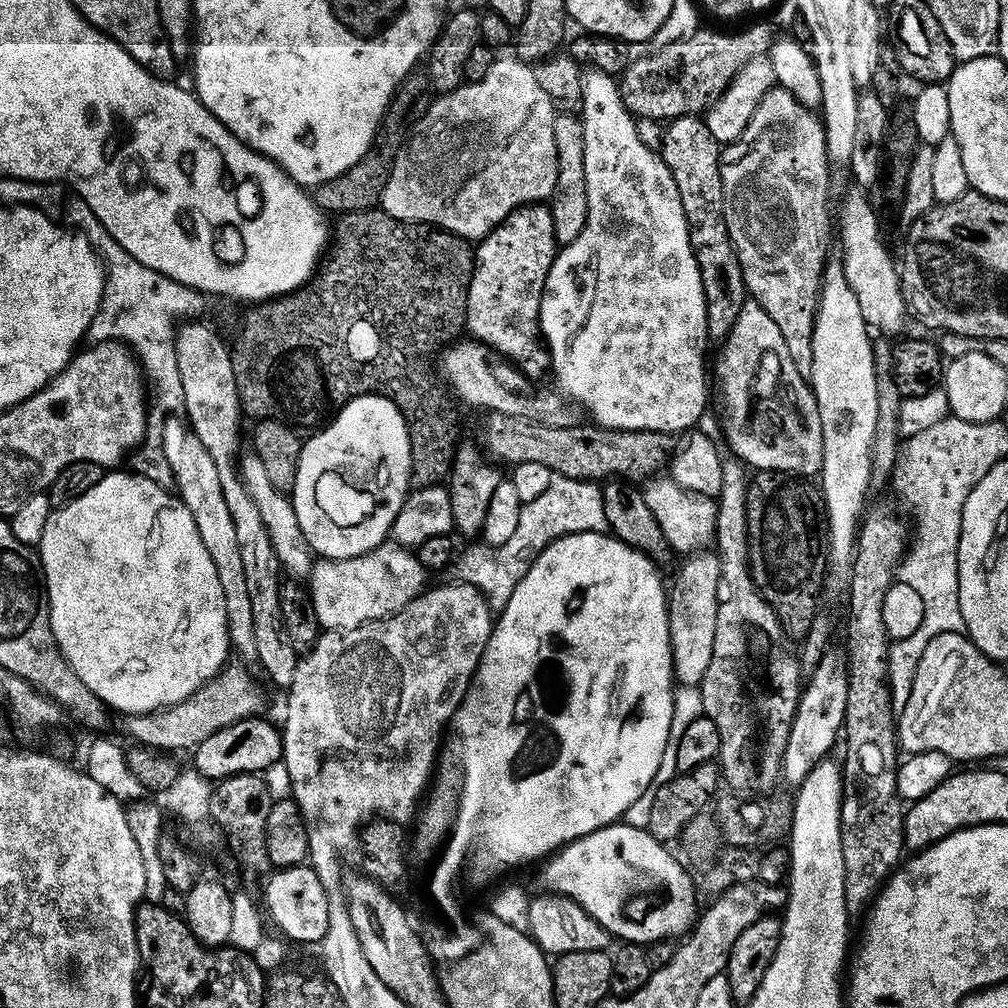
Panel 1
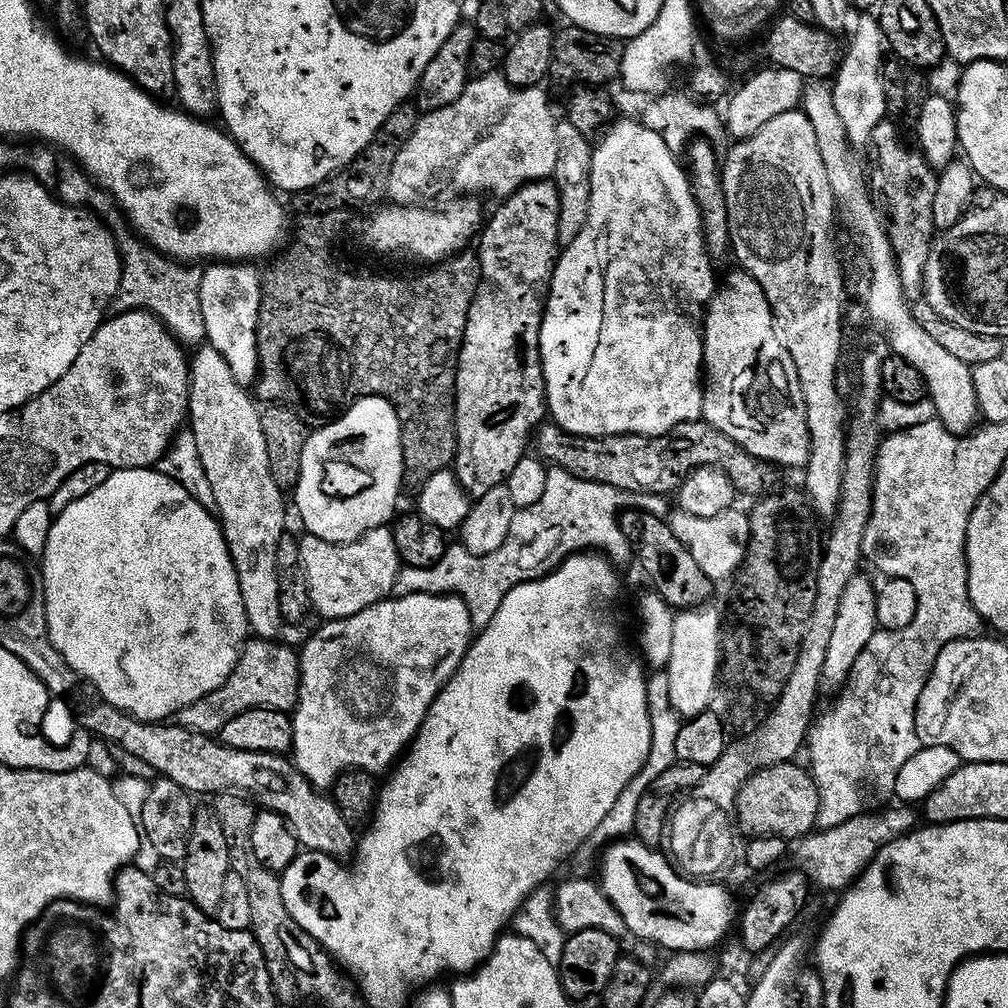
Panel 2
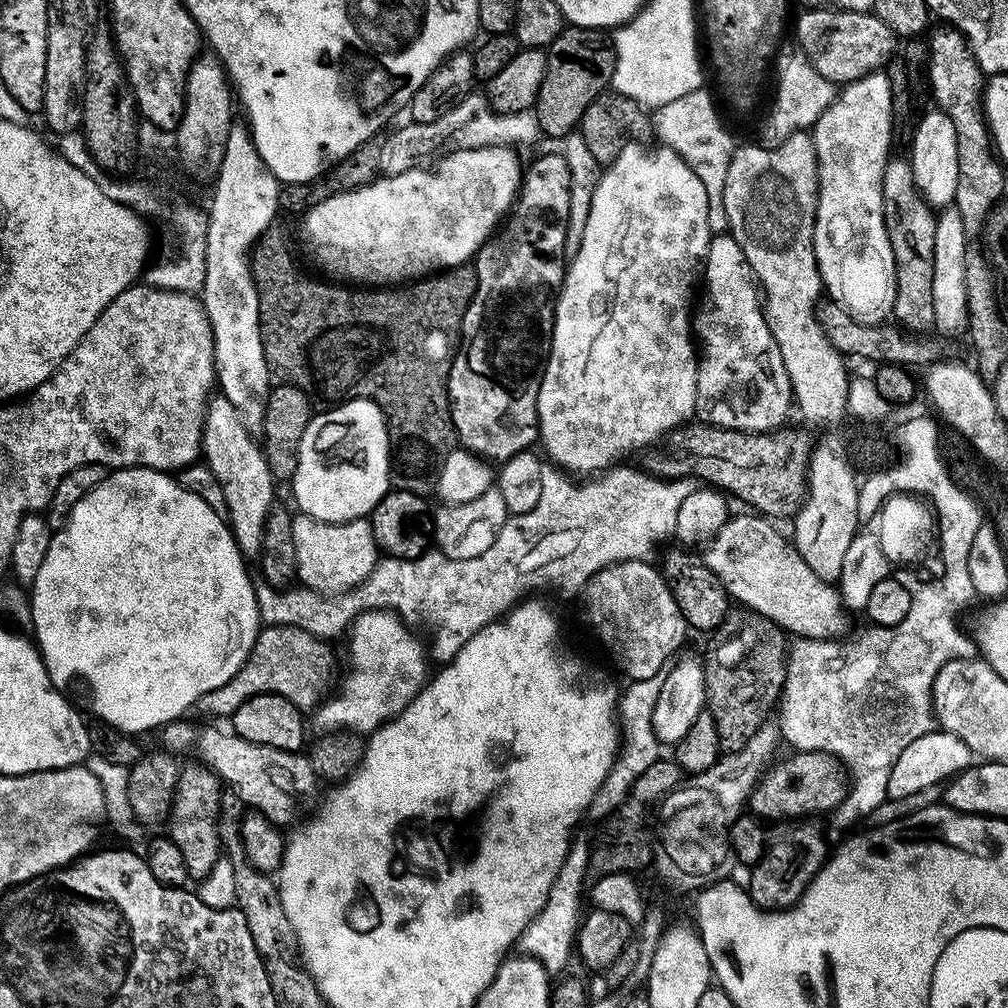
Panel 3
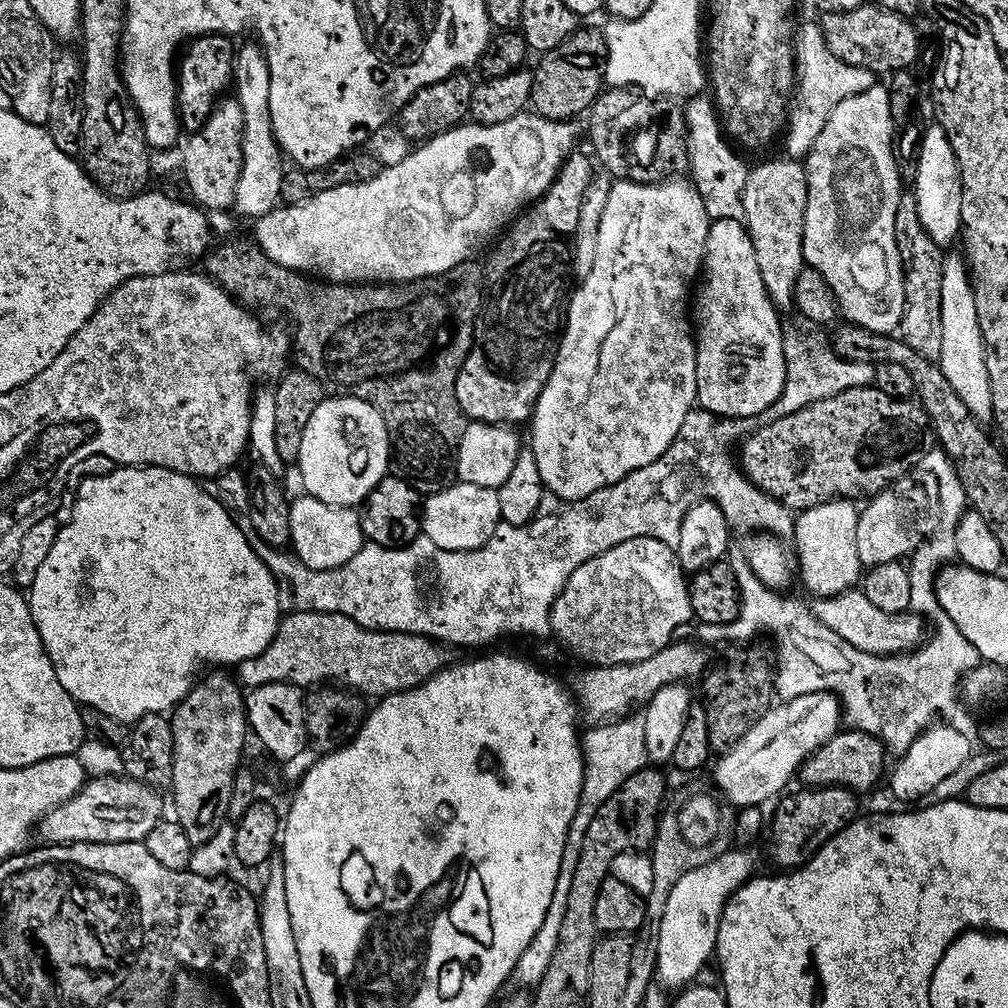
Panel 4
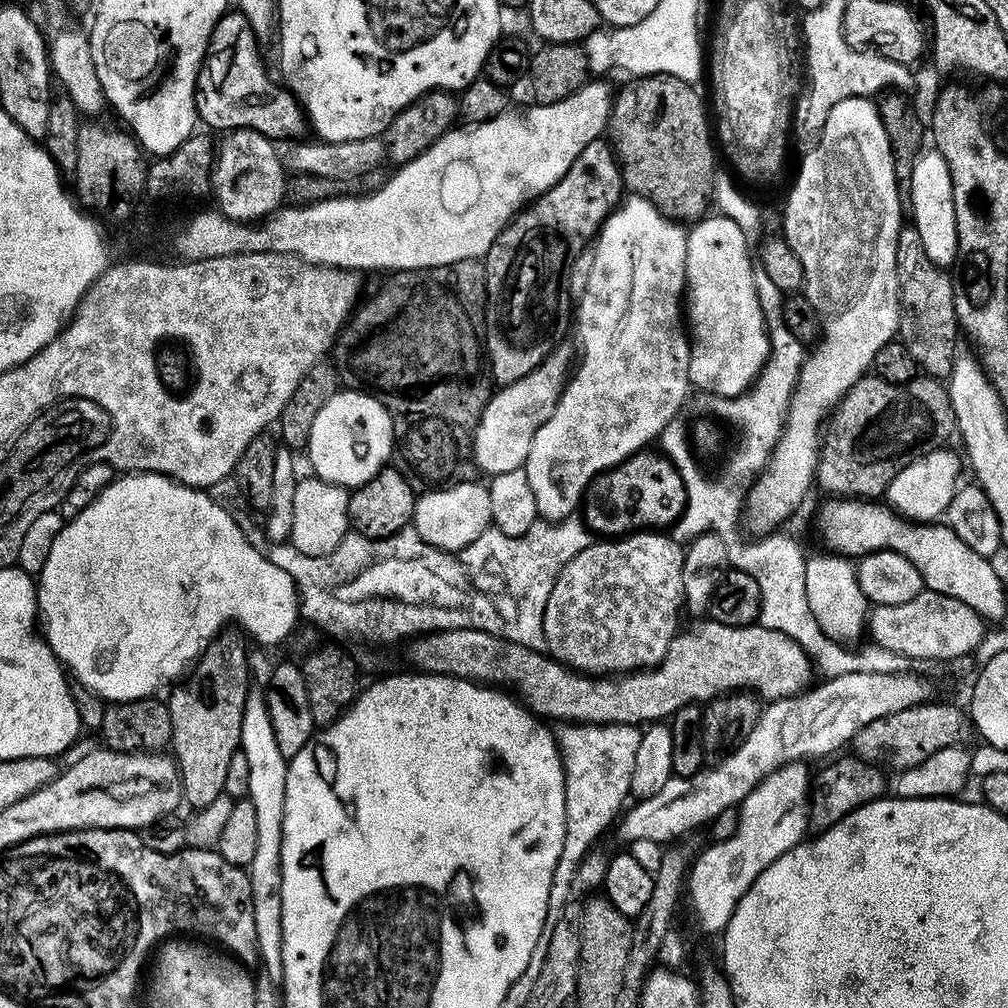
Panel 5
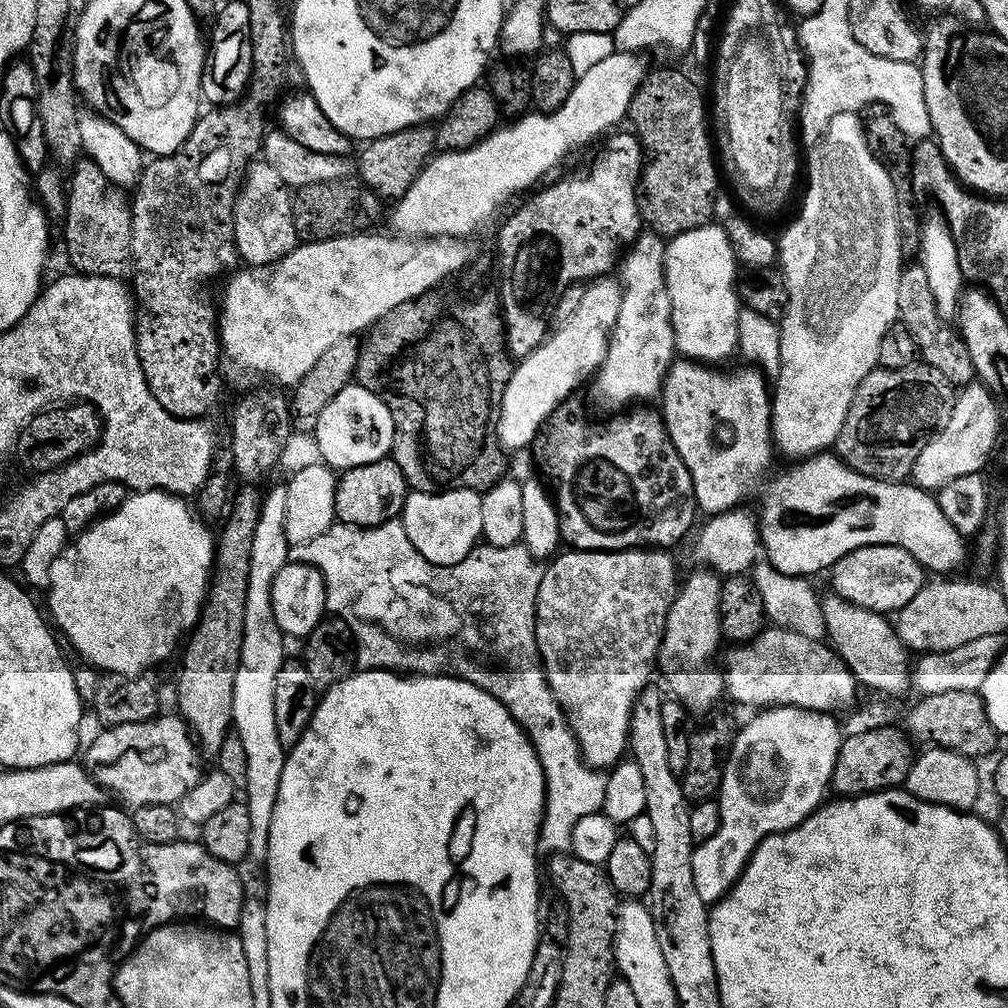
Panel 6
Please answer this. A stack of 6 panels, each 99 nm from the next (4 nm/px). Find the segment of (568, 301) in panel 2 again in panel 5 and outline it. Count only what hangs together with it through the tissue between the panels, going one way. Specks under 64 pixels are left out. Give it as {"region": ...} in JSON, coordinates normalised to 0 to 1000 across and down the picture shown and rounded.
{"region":[[[624,193],[618,200],[612,202],[611,207],[599,217],[599,222],[589,239],[589,266],[585,271],[585,278],[581,283],[580,291],[573,297],[571,306],[571,317],[569,313],[569,325],[571,321],[571,337],[575,340],[575,358],[570,358],[565,372],[563,374],[556,394],[544,417],[534,423],[530,435],[526,438],[526,450],[522,450],[522,458],[519,464],[522,466],[522,474],[526,478],[526,486],[530,486],[530,498],[535,515],[560,516],[568,511],[576,503],[583,481],[604,464],[612,464],[618,456],[626,456],[632,448],[642,445],[643,440],[654,434],[658,424],[667,416],[676,412],[675,404],[684,396],[685,382],[683,379],[683,364],[685,363],[685,333],[681,328],[680,318],[677,316],[677,295],[681,290],[679,277],[681,276],[681,240],[683,231],[678,221],[666,218],[653,209],[644,198],[638,198],[635,194]]]}

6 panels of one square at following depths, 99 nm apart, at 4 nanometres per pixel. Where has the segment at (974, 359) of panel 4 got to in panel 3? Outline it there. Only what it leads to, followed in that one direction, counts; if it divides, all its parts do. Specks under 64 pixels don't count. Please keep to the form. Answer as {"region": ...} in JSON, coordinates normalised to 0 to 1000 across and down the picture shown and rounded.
{"region":[[[947,204],[938,205],[929,215],[927,228],[927,325],[930,330],[951,335],[960,329],[960,293],[958,292],[958,268],[962,253],[962,236],[958,224],[954,224],[954,212]]]}

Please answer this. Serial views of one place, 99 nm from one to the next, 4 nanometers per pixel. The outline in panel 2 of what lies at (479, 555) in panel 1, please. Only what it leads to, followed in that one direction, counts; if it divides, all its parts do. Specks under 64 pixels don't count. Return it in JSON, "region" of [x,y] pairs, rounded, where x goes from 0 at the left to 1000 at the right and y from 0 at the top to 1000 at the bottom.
{"region":[[[545,463],[542,470],[542,482],[538,485],[538,494],[534,494],[534,498],[530,498],[530,502],[522,502],[512,506],[512,509],[506,514],[506,526],[502,530],[498,542],[494,542],[494,546],[486,546],[486,550],[471,552],[469,548],[462,546],[459,540],[445,539],[440,545],[438,554],[435,554],[435,558],[431,558],[431,562],[426,563],[398,563],[393,571],[392,586],[399,591],[412,587],[426,587],[432,591],[438,589],[456,591],[466,605],[469,624],[481,623],[490,613],[490,605],[494,605],[494,601],[498,601],[498,593],[502,593],[502,589],[507,583],[523,575],[532,575],[535,571],[543,571],[563,552],[569,552],[580,546],[594,546],[604,557],[610,558],[612,561],[619,560],[622,556],[626,557],[628,555],[627,543],[623,541],[623,532],[617,530],[614,511],[618,505],[628,499],[628,496],[630,503],[634,504],[636,508],[644,508],[657,513],[664,511],[665,503],[663,504],[662,498],[659,497],[662,495],[658,491],[634,487],[628,492],[628,489],[619,488],[616,484],[570,472],[560,464]]]}

